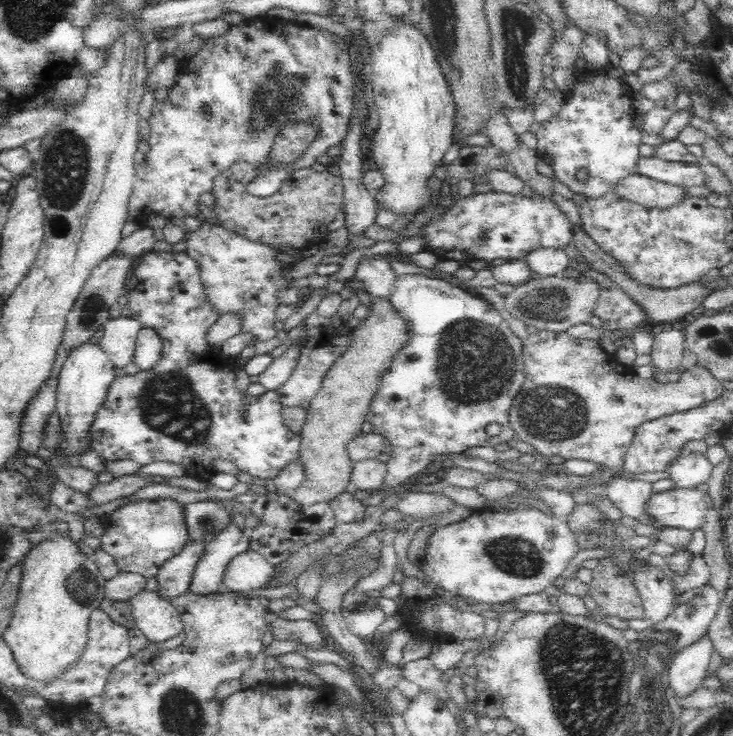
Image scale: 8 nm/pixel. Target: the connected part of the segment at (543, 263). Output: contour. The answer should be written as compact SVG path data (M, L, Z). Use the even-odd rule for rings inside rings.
M538 248L529 252L524 258L534 275L540 277L560 275L566 268L574 265L563 249Z

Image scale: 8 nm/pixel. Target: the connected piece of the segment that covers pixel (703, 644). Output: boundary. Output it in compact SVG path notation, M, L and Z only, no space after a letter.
M704 632L698 640L691 642L674 655L667 676L669 687L678 699L692 694L707 678L707 668L713 650L715 650L714 643L708 632Z

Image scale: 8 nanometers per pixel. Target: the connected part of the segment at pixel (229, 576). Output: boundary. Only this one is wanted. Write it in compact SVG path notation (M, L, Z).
M244 551L238 554L225 568L224 584L233 592L250 592L271 587L277 576L276 565L258 555L258 552Z

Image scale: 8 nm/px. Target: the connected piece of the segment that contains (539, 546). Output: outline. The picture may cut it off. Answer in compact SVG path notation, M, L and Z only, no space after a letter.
M536 508L518 509L507 513L492 510L474 511L467 518L446 524L442 527L436 527L428 536L426 545L426 555L423 558L420 568L422 569L422 573L424 573L424 577L431 584L440 587L444 591L448 591L451 596L463 596L474 600L476 603L488 604L511 602L514 599L544 592L548 587L553 586L554 581L564 573L568 566L570 566L570 562L581 551L580 543L578 543L574 531L568 526L566 518L548 515Z

